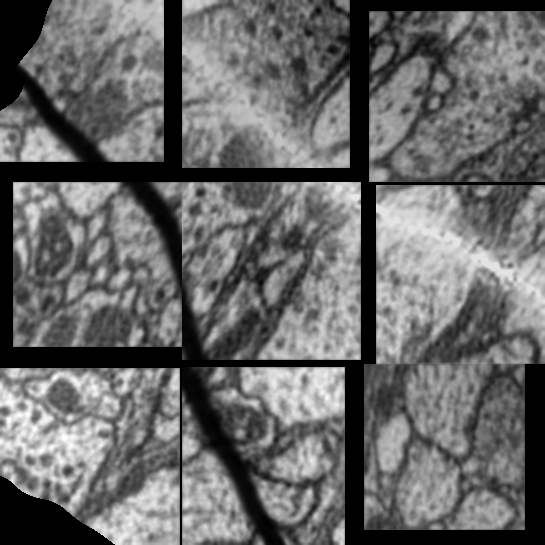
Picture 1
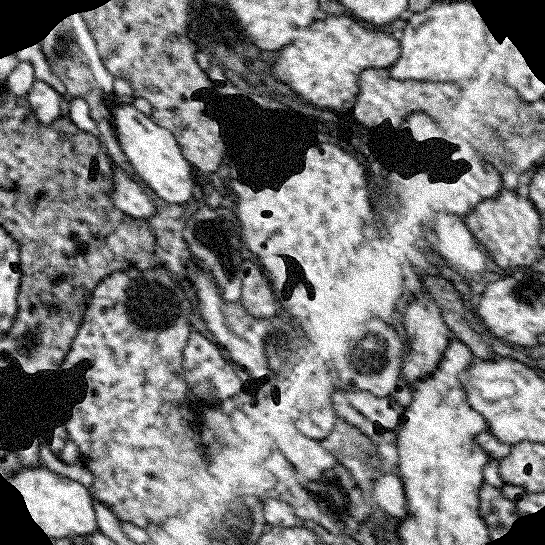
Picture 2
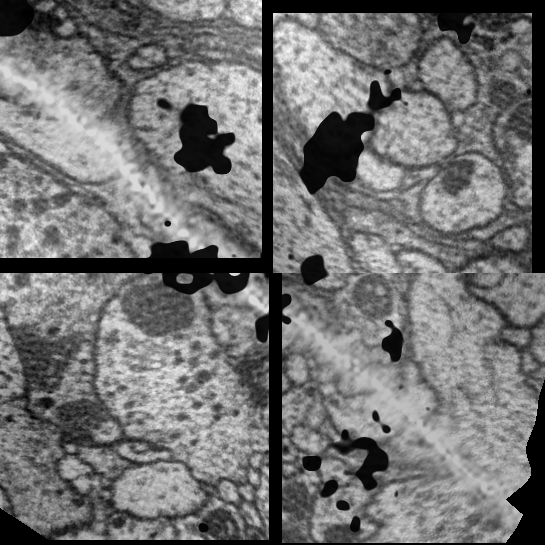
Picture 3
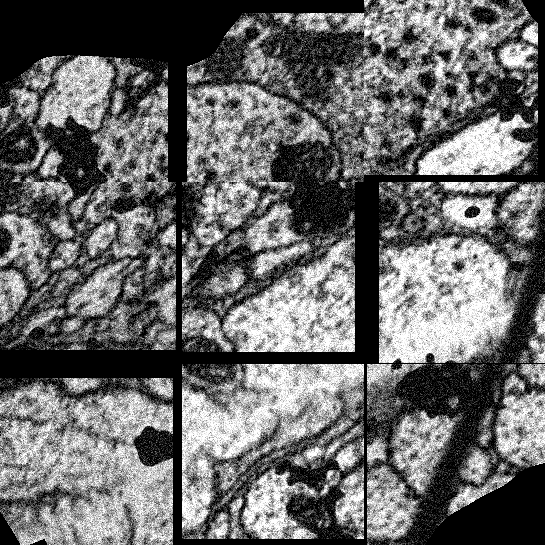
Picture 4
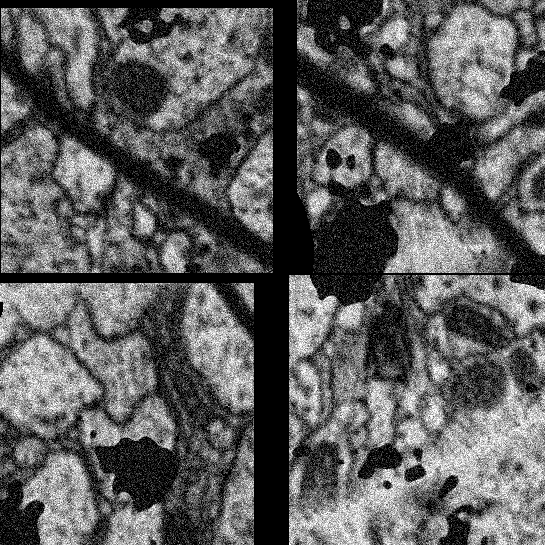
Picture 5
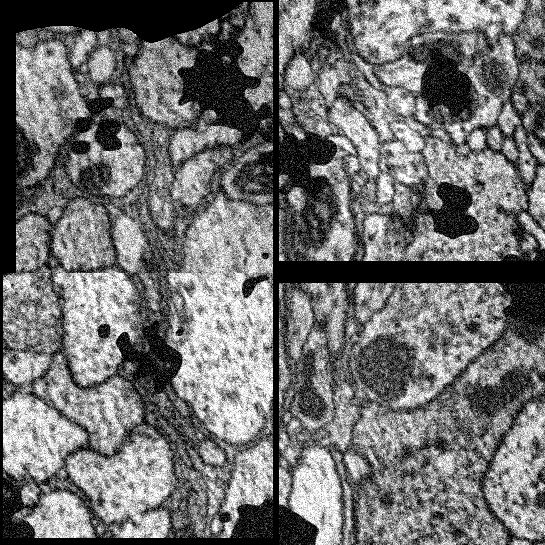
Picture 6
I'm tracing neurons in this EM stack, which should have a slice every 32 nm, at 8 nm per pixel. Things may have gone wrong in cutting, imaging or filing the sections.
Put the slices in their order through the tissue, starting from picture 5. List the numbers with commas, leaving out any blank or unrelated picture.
5, 2, 6, 1, 3, 4

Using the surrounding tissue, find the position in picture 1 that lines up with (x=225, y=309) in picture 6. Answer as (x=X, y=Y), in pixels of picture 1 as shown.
(x=356, y=312)

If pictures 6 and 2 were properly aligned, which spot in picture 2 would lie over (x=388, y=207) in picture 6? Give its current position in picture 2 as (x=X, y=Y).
(x=228, y=409)

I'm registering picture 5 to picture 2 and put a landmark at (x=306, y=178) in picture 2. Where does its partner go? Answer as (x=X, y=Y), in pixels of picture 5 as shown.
(x=238, y=338)

